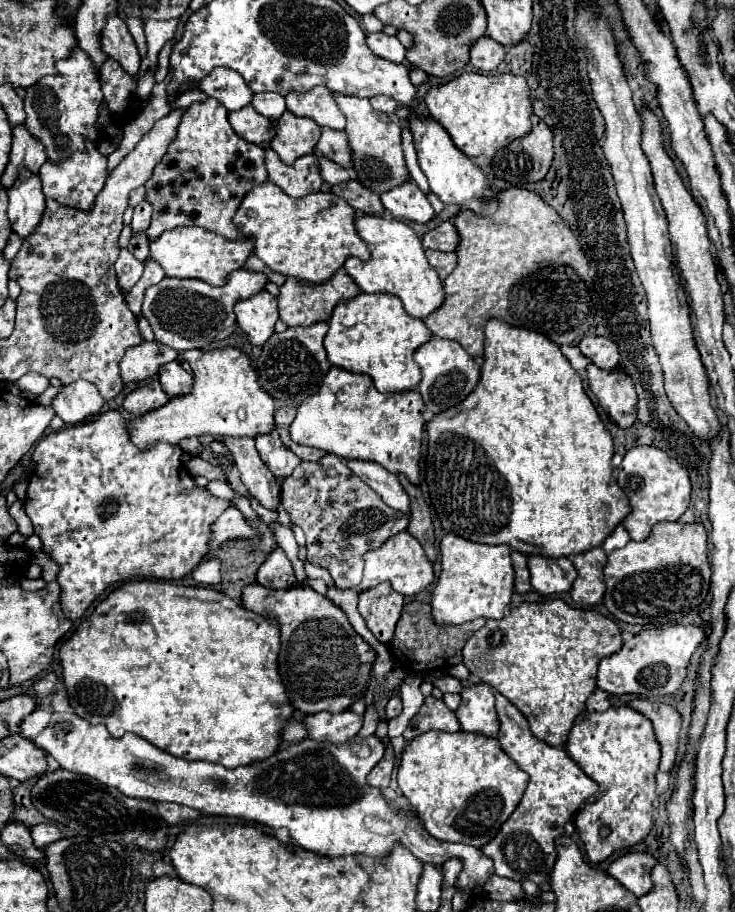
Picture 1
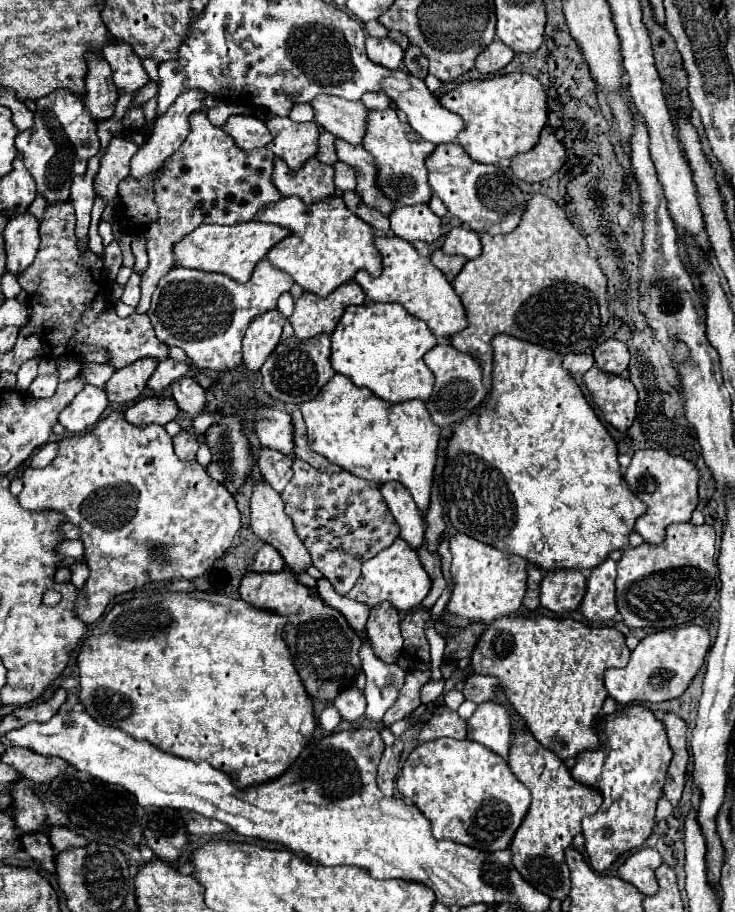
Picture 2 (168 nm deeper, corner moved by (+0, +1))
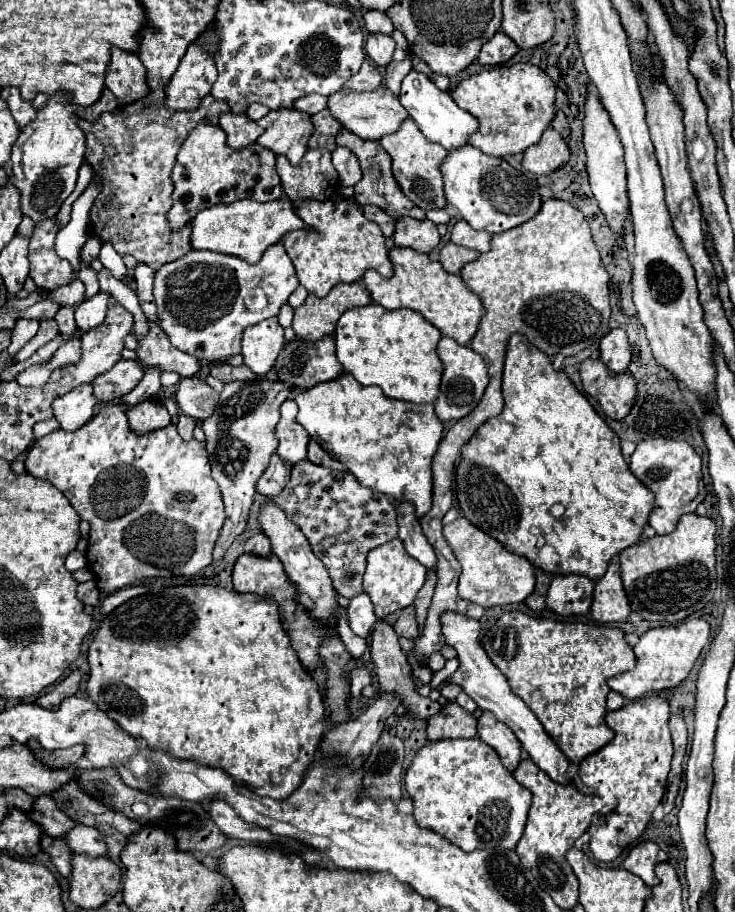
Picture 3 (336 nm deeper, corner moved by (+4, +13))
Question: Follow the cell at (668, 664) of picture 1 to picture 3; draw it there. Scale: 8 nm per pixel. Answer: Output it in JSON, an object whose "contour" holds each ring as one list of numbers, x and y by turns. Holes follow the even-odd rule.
{"contour":[[690,617,690,619,686,619,684,623,678,623,678,625,648,629,640,637,640,641,634,645,636,667,610,677,608,687,612,691,624,695,630,701,634,701,634,699,638,699,646,693,672,689,688,677,692,665,696,663,698,655,708,647,708,643,710,643,710,625,704,619,692,619]]}

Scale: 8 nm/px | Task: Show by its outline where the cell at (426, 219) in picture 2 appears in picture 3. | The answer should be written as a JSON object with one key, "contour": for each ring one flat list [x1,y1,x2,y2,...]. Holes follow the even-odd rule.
{"contour":[[402,217,396,221,394,243,398,247,412,247,416,251,430,253,440,243,440,233,428,219,418,221,412,217]]}

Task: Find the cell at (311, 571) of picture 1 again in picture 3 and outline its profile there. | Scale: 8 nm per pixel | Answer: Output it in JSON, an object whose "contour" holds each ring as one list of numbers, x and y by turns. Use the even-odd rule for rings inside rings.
{"contour":[[398,537,368,551,366,561,368,561,368,565,366,565,362,587,364,587,364,593,368,593,374,603,376,617,382,619,398,609,412,605,416,593,420,591,420,587,426,581,426,567,422,567,422,563,418,563,414,557,410,557,406,553,406,549]]}

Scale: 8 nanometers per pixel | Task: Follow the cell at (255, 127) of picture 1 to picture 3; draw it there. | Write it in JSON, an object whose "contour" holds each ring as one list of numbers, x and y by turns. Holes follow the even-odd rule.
{"contour":[[224,113,220,115,218,125,226,131,226,141,234,149,248,147,262,135,262,127,252,121,246,113]]}

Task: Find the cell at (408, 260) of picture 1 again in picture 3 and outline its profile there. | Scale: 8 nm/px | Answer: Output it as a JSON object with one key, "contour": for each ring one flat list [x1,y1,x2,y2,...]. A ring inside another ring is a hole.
{"contour":[[392,247,388,251,388,257,394,265,392,277,386,279,376,271,366,271,362,277,362,283,370,291,374,303,382,305,384,309,400,309,400,307,414,309,422,313,422,317,428,319,434,327,438,327,444,337,450,337,460,345,468,345,468,341,476,333,484,309,480,305,478,295,466,289,460,275,446,273,442,265,428,253,420,253,410,247]]}

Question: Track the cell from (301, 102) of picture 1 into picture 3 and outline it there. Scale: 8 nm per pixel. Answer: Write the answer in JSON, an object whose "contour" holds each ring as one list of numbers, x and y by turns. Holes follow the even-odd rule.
{"contour":[[378,87,378,91,366,91,366,93,358,93,352,89,344,89,338,91,334,95,328,95,328,109,334,115,334,119,338,119,342,123,342,127,346,127,348,131,352,131,354,135,362,137,362,139,380,139,382,135,388,135,390,131,396,131,402,123,402,119,406,119,406,111,402,111,402,105,398,101,398,97,392,95,392,91,388,87]]}

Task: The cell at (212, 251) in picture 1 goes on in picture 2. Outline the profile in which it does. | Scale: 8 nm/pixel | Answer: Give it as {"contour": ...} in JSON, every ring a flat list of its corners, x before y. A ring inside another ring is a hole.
{"contour":[[248,221,242,225,202,225,196,227,190,235,182,239,182,243,174,245,176,265,188,267,188,269,200,269,200,271,218,271,230,275,238,283,246,283,250,275,254,273,254,267,260,259,266,257,266,251,288,237,286,227,260,223,260,221]]}

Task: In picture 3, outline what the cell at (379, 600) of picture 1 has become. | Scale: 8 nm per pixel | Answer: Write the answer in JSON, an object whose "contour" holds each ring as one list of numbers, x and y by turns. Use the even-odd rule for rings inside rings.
{"contour":[[378,619,376,625,374,625,374,631,372,631,372,641,370,641,370,655,372,655,372,665,374,665,374,673,380,681,380,689,386,691,386,693,398,693,402,703,408,705,408,713,412,717,420,717,420,719,428,719,432,715,436,715,442,707,434,701,430,701,428,697,420,697,416,691,414,691,414,679,412,679,412,667,408,663,408,657,402,653,400,645,398,645,398,635,394,631,394,627,384,621,384,619]]}

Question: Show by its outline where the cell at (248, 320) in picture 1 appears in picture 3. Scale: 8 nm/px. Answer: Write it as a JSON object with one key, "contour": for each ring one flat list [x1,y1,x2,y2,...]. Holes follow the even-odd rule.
{"contour":[[270,317,246,327,242,337,244,365,250,367,256,375,266,375,274,365,274,359,278,357,282,343,284,329,278,323,278,317]]}

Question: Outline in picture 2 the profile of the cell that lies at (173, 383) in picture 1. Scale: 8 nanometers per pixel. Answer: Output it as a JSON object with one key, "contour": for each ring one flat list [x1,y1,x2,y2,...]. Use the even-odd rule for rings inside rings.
{"contour":[[182,377,182,379,174,381,172,395,174,395,174,401,178,403,180,411,188,413,190,417,200,415,206,407,206,391,192,377]]}

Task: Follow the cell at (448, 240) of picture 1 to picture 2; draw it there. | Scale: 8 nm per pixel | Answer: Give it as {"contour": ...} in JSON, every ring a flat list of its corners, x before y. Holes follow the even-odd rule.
{"contour":[[462,225,454,227,450,231,450,235,446,237,442,251,448,255,464,255,468,259,474,259,482,253,480,237,478,237,478,233,470,231,468,227,462,227]]}

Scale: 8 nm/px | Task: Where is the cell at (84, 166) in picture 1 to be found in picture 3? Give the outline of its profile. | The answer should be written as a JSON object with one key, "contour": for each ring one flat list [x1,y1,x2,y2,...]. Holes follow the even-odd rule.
{"contour":[[110,242,102,243,99,252,99,259,104,267,106,267,112,275,122,281,124,275,127,274,127,268,124,265,122,257,118,255]]}

